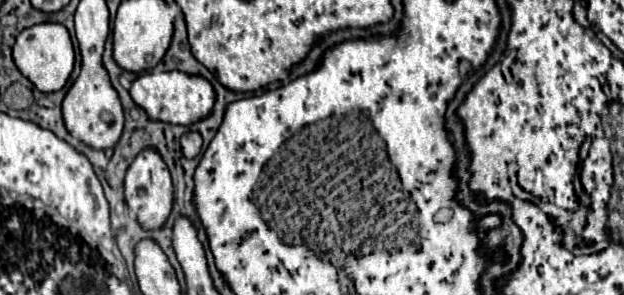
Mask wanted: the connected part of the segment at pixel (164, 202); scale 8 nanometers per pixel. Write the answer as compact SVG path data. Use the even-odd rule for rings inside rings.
M151 148L143 150L129 166L127 176L125 176L125 198L127 198L127 206L131 208L131 212L137 214L137 220L143 230L163 228L173 208L173 184L171 184L171 176L169 176L165 162L155 150Z

